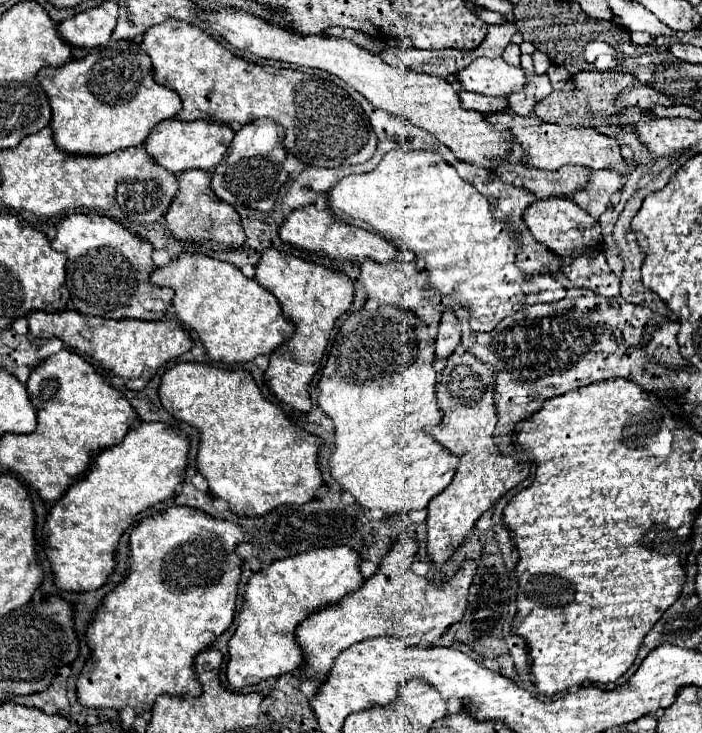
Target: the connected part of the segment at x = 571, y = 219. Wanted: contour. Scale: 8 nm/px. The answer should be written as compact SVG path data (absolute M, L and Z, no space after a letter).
M551 197L547 201L537 201L523 215L531 235L547 245L559 257L579 257L579 255L595 255L599 247L603 247L603 233L597 219L593 219L587 211L583 211L573 199Z

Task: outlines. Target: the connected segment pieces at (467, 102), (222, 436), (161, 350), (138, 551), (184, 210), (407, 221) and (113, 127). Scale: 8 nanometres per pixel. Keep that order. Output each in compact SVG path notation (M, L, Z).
M463 91L459 93L463 107L465 109L473 109L479 113L497 113L497 111L505 111L507 109L507 97L487 97L487 95L479 95L479 93L469 93Z
M177 363L175 367L171 367L163 379L161 379L161 385L159 385L159 397L161 397L161 403L163 407L177 419L193 425L199 429L199 453L197 453L197 469L199 473L209 481L209 491L215 495L215 497L221 497L229 503L229 509L233 513L239 513L239 515L247 515L247 517L259 517L259 515L265 515L269 511L273 511L275 507L279 505L285 505L285 503L291 503L291 505L303 505L307 501L311 501L315 497L315 491L321 487L323 479L321 479L321 471L319 471L319 463L317 463L317 457L319 457L319 449L321 449L321 439L317 435L311 435L307 431L303 431L301 427L293 425L291 419L271 401L267 401L259 387L255 385L255 379L249 371L245 369L219 369L219 367L211 367L211 365L205 365L205 363Z
M65 309L65 311L33 311L29 315L29 333L33 337L45 339L49 335L59 337L67 347L81 351L89 357L93 357L103 369L119 375L125 381L127 389L139 391L143 389L151 377L157 373L157 369L167 363L169 359L175 359L189 351L193 347L191 337L185 333L179 321L141 321L141 319L103 319L103 317L91 317L81 315L77 311Z
M169 507L165 509L163 513L157 513L157 515L151 515L147 519L143 519L137 527L133 527L131 531L131 555L129 555L129 563L131 563L131 571L127 573L125 581L119 583L105 599L103 599L103 605L97 609L95 613L95 619L93 623L89 625L87 629L87 643L93 651L93 659L89 659L77 679L77 697L79 697L79 703L85 705L85 707L93 707L93 709L101 709L101 707L111 707L111 709L123 709L123 707L131 707L135 709L135 713L147 713L151 711L153 707L153 701L157 695L185 695L185 693L191 693L191 695L199 695L201 693L201 683L195 679L195 673L193 673L193 661L195 661L195 655L209 647L223 631L229 629L229 625L233 623L233 617L235 617L235 597L237 597L237 583L239 583L239 577L241 577L241 565L243 565L243 559L235 553L235 547L239 543L251 543L251 535L231 523L231 521L225 521L225 519L215 519L211 517L209 513L203 513L201 509L193 509L193 507Z
M185 171L177 177L177 181L179 181L179 193L175 195L169 207L169 213L163 217L163 227L171 233L171 237L175 241L195 243L195 247L203 247L209 251L239 249L245 241L245 231L241 227L235 207L215 197L211 189L211 173Z
M389 151L381 163L365 175L349 175L329 191L329 207L333 215L345 223L375 231L393 245L407 245L415 255L425 255L425 269L429 283L443 297L459 301L471 313L473 331L493 331L499 321L533 303L555 303L565 297L565 287L551 275L537 279L523 273L515 263L519 255L519 233L505 221L493 217L489 201L467 181L463 181L455 167L439 153L429 151Z
M143 37L115 41L83 59L61 67L43 67L39 83L53 107L53 137L69 155L107 155L131 145L141 145L151 129L181 111L181 99L169 87L157 85L149 55L141 49Z

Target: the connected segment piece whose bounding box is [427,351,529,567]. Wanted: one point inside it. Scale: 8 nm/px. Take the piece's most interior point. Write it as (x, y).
(465, 393)

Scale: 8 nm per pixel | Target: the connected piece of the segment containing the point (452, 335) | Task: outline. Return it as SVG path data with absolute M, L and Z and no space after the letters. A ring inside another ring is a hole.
M445 311L441 325L439 325L437 341L435 341L437 357L449 357L455 351L455 347L459 345L459 339L461 339L461 331L459 331L453 311Z

